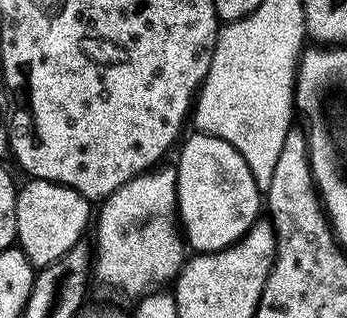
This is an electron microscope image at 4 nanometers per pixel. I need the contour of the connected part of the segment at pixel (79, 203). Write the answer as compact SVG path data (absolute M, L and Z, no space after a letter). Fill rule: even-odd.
M36 179L28 184L27 188L23 187L18 192L17 243L29 257L31 264L42 269L61 261L76 245L84 242L83 234L86 231L88 234L93 223L93 207L81 193L63 187L60 183Z

